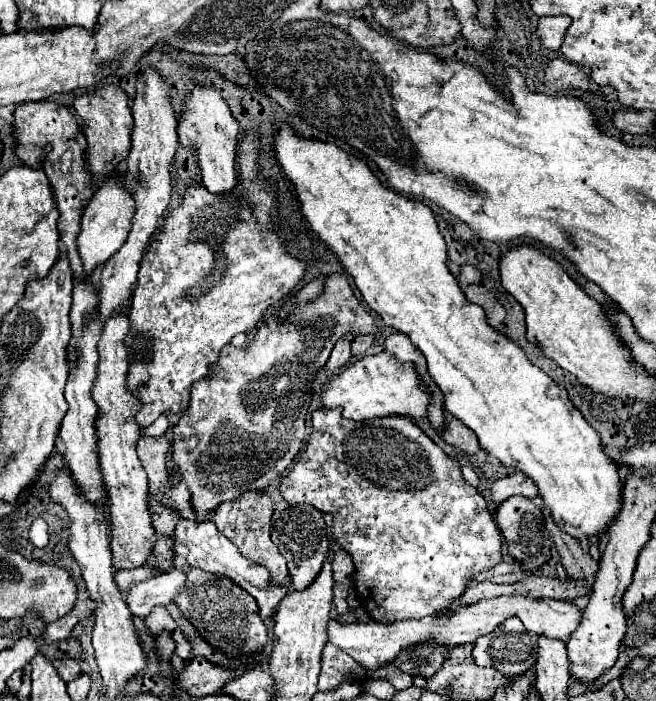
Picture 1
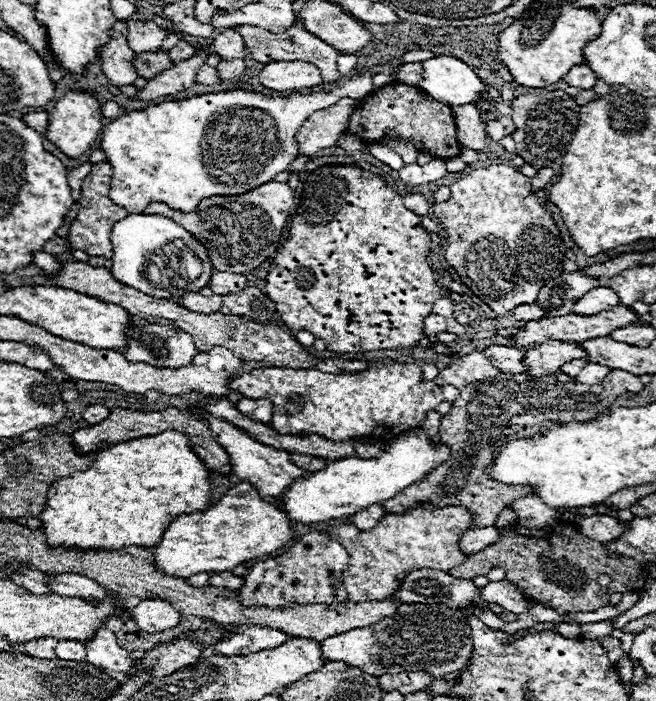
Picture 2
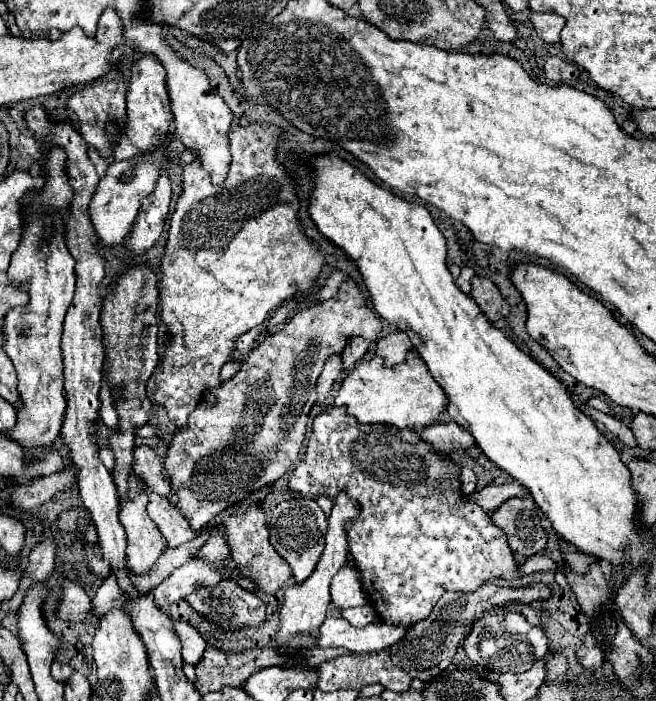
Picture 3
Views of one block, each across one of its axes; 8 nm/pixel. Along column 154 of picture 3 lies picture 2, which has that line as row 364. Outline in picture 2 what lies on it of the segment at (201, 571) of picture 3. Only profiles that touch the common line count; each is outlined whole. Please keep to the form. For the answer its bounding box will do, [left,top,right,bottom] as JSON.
[576,362,610,384]

